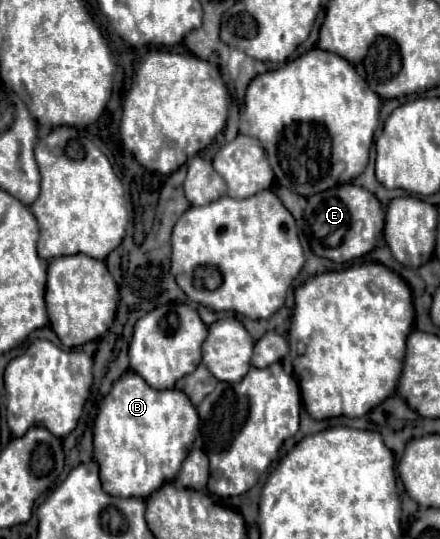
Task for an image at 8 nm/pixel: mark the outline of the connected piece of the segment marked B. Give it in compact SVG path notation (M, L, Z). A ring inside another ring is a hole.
M136 372L120 376L112 390L102 400L98 416L94 420L94 460L100 466L100 480L108 494L120 498L148 498L164 482L176 478L182 460L186 458L198 430L198 414L188 396L180 390L156 390L150 388Z

